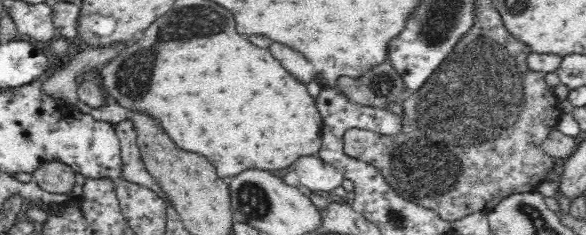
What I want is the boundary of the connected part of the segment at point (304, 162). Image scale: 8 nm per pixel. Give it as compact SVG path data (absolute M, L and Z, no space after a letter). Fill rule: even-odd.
M317 155L302 157L294 161L294 171L300 180L300 187L316 192L331 192L342 185L343 173L322 161Z

